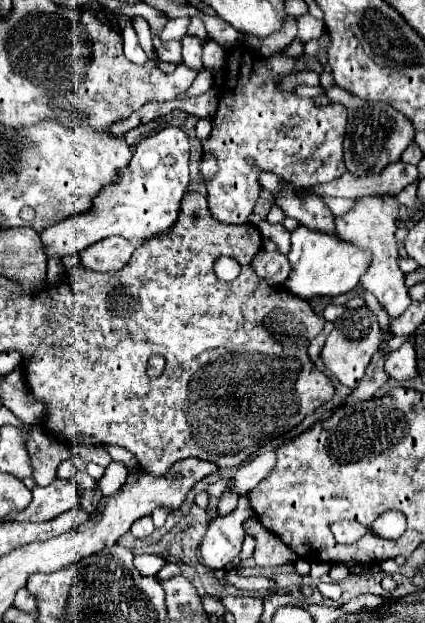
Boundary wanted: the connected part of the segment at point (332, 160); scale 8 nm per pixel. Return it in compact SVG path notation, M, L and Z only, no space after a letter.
M230 48L226 54L226 80L220 94L220 106L212 118L212 132L202 142L202 152L210 152L218 162L218 172L206 182L208 188L208 208L216 220L222 224L246 224L258 194L260 180L246 180L246 158L254 158L258 172L274 172L286 178L294 188L306 188L322 182L332 182L346 172L342 140L346 134L346 108L344 106L316 106L310 98L296 96L294 90L282 92L278 77L295 74L298 58L288 58L280 52L260 58L242 48Z

